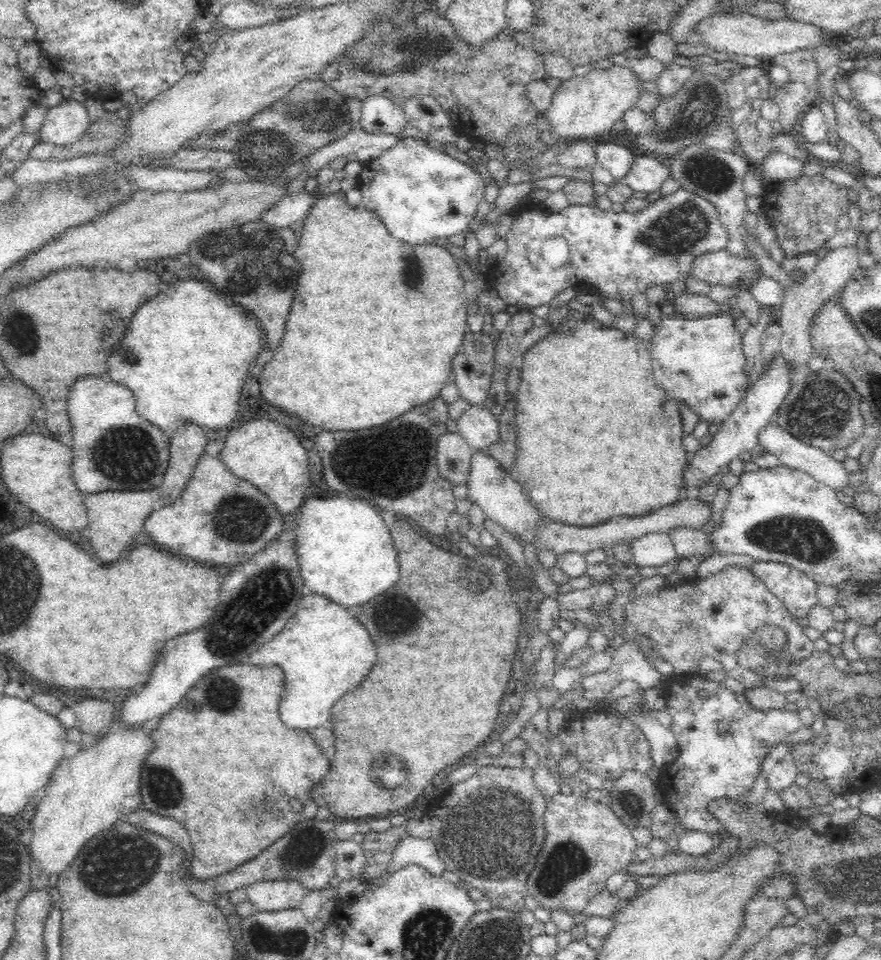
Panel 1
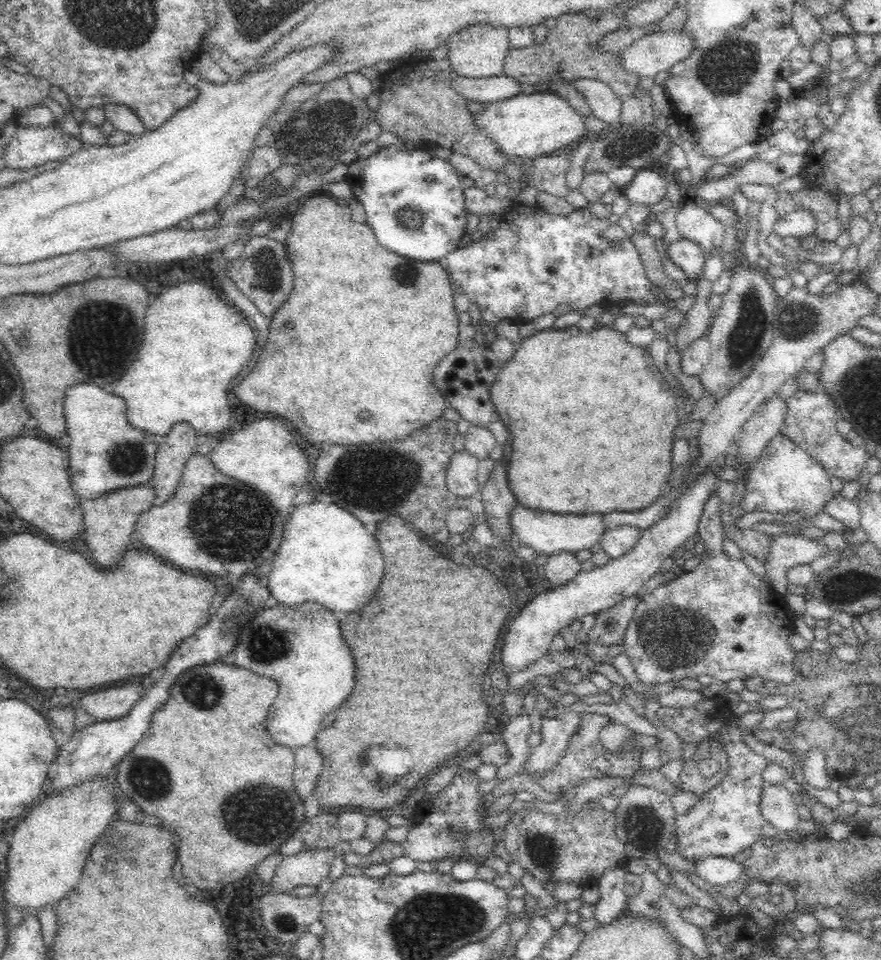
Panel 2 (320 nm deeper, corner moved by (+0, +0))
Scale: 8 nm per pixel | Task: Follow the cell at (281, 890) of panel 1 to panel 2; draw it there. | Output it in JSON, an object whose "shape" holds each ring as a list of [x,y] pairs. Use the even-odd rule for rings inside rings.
{"shape":[[[305,850],[286,856],[278,864],[269,887],[275,893],[290,894],[301,886],[318,886],[329,877],[335,852],[328,850]]]}

